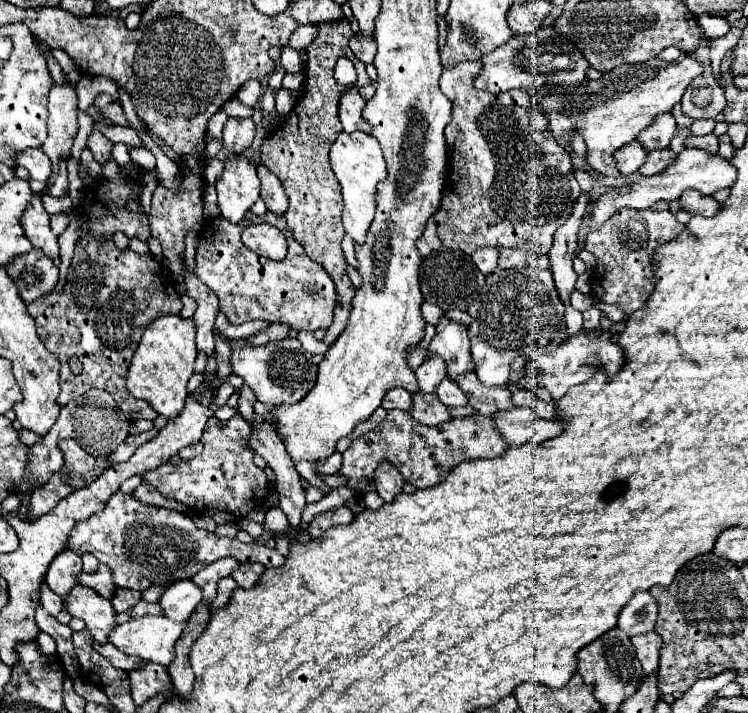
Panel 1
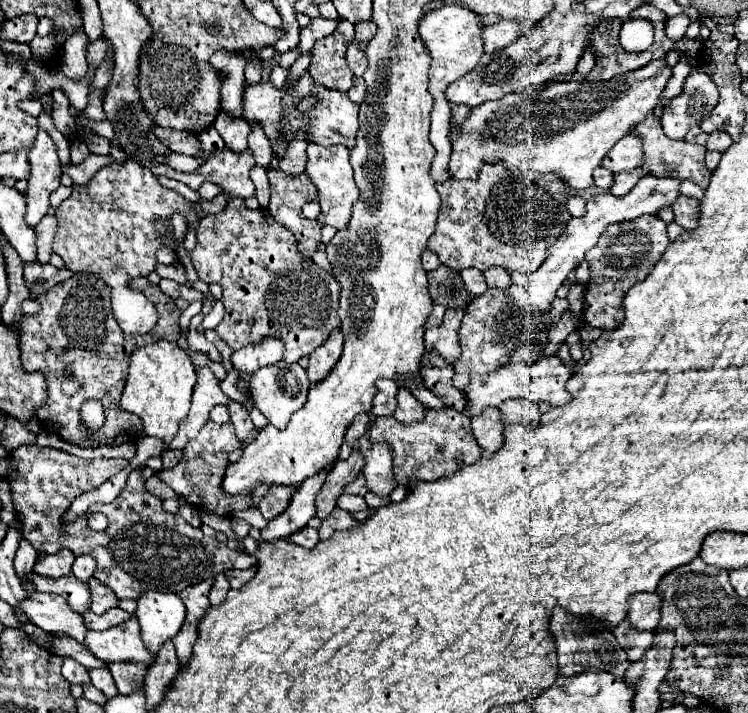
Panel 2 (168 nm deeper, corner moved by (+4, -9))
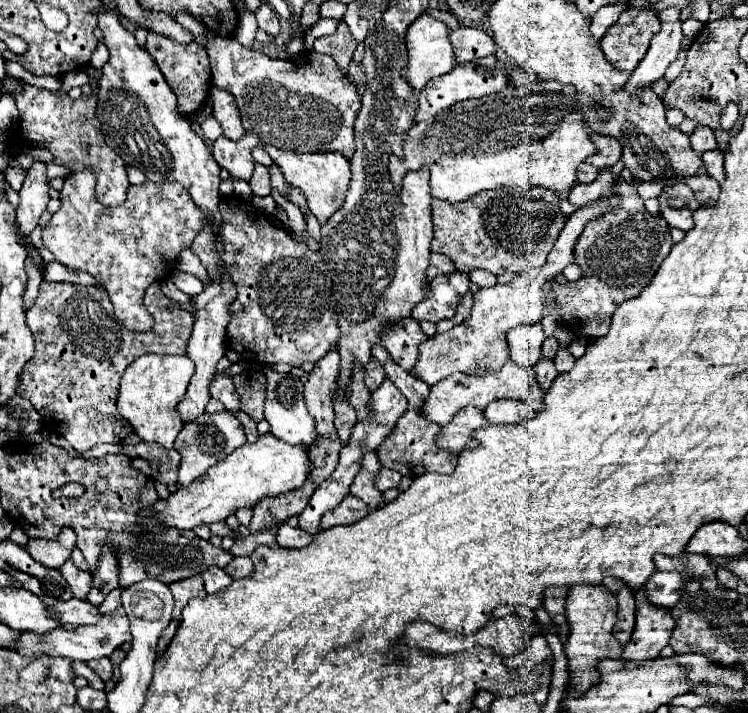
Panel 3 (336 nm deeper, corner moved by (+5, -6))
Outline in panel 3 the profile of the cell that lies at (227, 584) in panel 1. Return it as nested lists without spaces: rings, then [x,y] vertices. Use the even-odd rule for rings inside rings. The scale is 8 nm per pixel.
[[[217,566],[207,568],[201,576],[203,576],[203,580],[205,580],[205,590],[207,590],[207,594],[217,594],[219,590],[227,588],[227,586],[233,582],[233,578],[231,578],[223,568],[217,568]]]

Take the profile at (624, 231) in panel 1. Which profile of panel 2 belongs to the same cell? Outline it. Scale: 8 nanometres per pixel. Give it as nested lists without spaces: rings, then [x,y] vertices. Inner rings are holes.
[[[642,215],[632,221],[610,225],[600,235],[596,247],[586,253],[586,263],[590,265],[590,281],[584,293],[584,321],[590,327],[604,331],[614,331],[620,327],[620,319],[624,319],[624,295],[630,287],[646,279],[668,245],[670,239],[666,233],[666,223],[656,215]]]

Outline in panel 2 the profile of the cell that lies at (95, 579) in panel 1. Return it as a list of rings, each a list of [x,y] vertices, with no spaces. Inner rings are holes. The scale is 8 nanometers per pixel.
[[[30,573],[28,581],[34,585],[36,591],[54,593],[54,595],[64,597],[72,611],[78,611],[78,613],[88,611],[90,591],[86,587],[86,583],[76,579],[72,573],[64,575],[64,577],[58,577],[58,579],[50,579],[50,577],[42,577],[38,573]]]

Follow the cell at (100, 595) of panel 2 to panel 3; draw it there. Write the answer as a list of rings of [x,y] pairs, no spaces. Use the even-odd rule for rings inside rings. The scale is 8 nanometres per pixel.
[[[67,560],[59,572],[63,574],[63,578],[67,580],[67,584],[71,586],[75,598],[79,600],[87,600],[87,592],[91,590],[91,574],[89,572],[81,572],[79,568],[75,568],[75,564],[71,560]]]

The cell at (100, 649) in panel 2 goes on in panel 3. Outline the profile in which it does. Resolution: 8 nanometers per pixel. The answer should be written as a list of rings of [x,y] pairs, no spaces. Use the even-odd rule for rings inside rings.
[[[117,608],[115,612],[105,614],[95,626],[77,626],[73,630],[55,628],[53,632],[47,632],[47,634],[23,632],[17,652],[27,656],[27,658],[37,658],[41,654],[47,654],[47,656],[63,656],[63,658],[71,658],[71,660],[89,662],[89,660],[97,660],[97,658],[103,658],[103,656],[111,656],[111,652],[115,648],[123,646],[125,642],[131,642],[129,618],[123,612],[123,608]]]

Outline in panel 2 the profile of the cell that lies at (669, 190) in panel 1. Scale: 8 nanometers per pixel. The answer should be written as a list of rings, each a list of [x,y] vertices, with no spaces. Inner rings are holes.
[[[646,175],[624,197],[614,197],[610,193],[594,195],[592,199],[586,201],[586,215],[578,217],[578,219],[572,217],[566,223],[564,233],[546,251],[544,263],[540,265],[540,269],[536,273],[532,273],[532,279],[526,287],[510,285],[506,289],[486,289],[482,295],[472,299],[472,303],[468,305],[470,315],[464,317],[462,327],[458,331],[458,343],[460,343],[462,355],[454,363],[452,385],[458,389],[464,389],[468,385],[470,373],[486,375],[488,371],[494,371],[496,367],[506,365],[510,361],[510,353],[520,343],[534,343],[538,347],[538,351],[542,351],[546,345],[550,319],[548,319],[548,315],[532,315],[530,317],[530,313],[544,311],[550,307],[550,303],[556,299],[558,287],[564,283],[568,273],[574,271],[584,261],[584,253],[598,243],[600,233],[608,225],[636,219],[646,213],[656,213],[662,207],[670,207],[670,203],[674,203],[674,199],[680,195],[678,193],[680,183],[682,183],[680,179],[656,179],[654,175]]]

